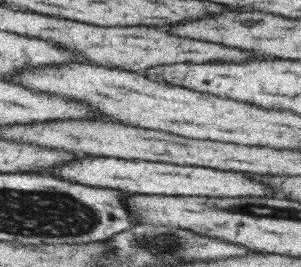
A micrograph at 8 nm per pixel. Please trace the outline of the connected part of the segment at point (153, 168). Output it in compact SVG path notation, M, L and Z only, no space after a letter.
M92 157L84 161L72 161L62 167L50 169L56 177L76 181L82 185L96 185L108 189L120 189L128 193L148 195L206 195L206 197L272 197L272 191L260 181L250 181L244 173L228 173L208 167L180 167L168 163L150 161L122 161L114 157Z

